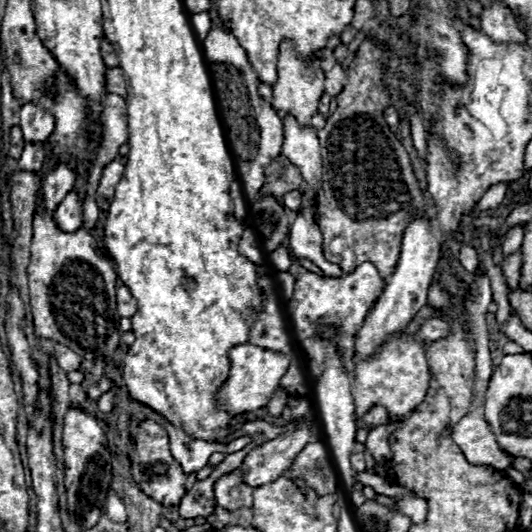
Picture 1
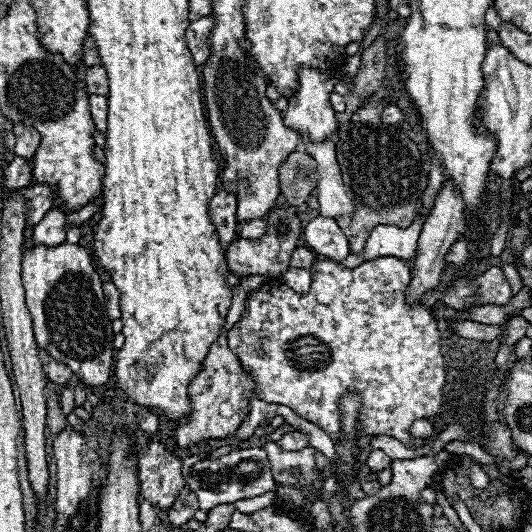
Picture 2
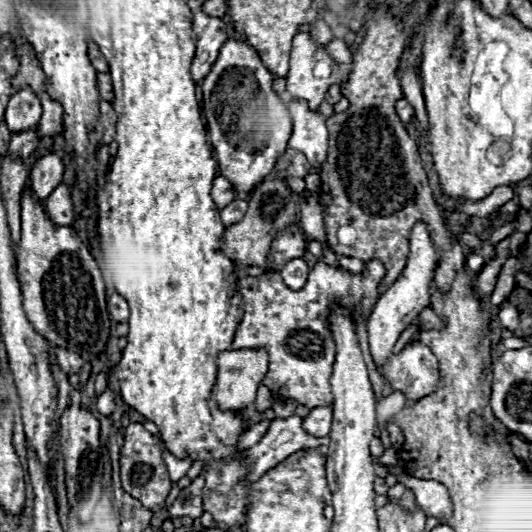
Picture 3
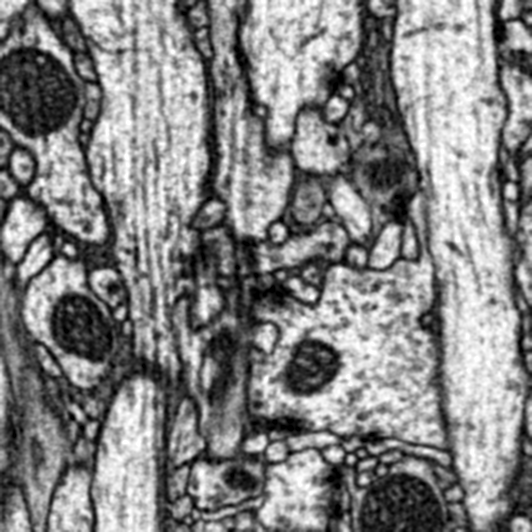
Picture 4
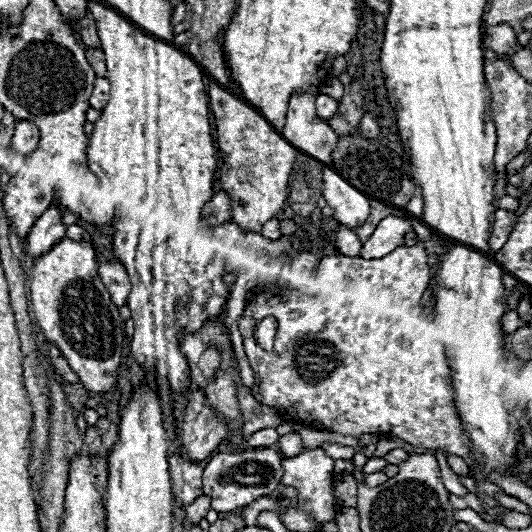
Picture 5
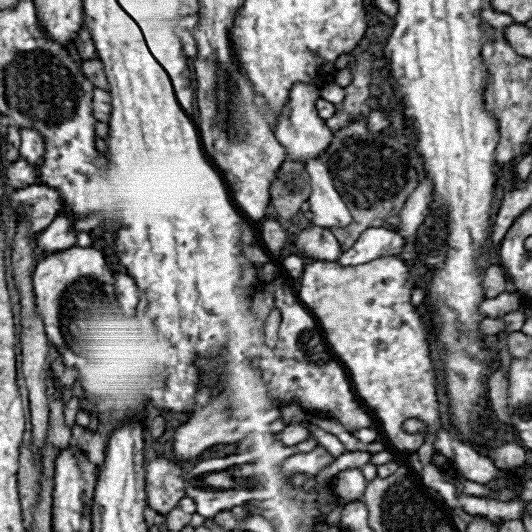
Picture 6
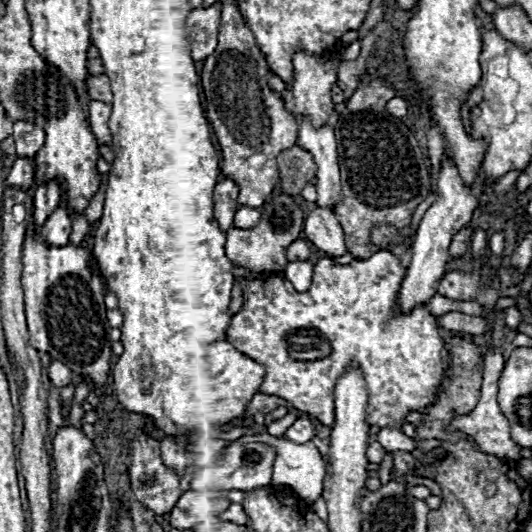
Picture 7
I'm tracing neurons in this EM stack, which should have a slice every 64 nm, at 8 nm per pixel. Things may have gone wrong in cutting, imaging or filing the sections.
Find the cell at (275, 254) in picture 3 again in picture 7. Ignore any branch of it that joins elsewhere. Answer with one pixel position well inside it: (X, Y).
(299, 250)

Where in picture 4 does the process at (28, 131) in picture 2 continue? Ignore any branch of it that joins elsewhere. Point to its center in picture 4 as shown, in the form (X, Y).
(22, 165)

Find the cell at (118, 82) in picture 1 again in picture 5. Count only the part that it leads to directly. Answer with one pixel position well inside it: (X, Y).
(96, 57)

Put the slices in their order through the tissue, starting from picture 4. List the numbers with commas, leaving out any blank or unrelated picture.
4, 5, 6, 2, 7, 1, 3

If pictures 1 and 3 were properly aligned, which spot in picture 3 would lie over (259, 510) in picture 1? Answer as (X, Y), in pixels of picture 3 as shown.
(250, 513)

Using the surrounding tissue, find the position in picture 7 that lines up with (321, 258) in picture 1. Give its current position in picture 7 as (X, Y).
(338, 246)

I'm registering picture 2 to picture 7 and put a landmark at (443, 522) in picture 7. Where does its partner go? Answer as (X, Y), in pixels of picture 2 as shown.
(443, 528)

